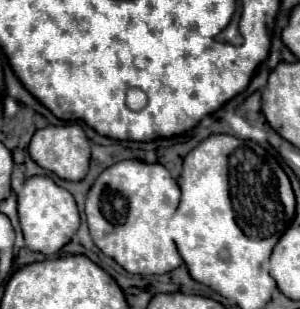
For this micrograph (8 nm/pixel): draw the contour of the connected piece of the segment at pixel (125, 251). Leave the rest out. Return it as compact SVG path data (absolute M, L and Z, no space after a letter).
M121 160L109 166L87 194L85 216L95 246L131 274L151 276L179 268L183 258L167 232L167 222L177 212L179 198L181 190L163 164Z

